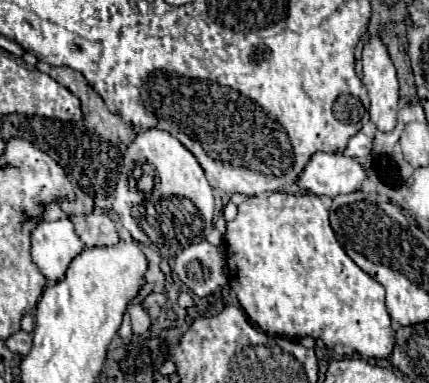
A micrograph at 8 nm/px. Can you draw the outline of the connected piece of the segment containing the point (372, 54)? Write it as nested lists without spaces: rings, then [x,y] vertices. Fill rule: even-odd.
[[[370,37],[362,51],[362,83],[370,97],[370,119],[380,131],[392,131],[398,113],[398,79],[380,37]]]

